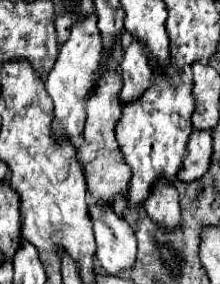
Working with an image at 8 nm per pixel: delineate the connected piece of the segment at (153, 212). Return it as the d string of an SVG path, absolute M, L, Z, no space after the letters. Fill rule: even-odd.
M155 183L151 197L143 205L151 221L167 231L175 231L181 223L179 213L179 193L173 183Z

